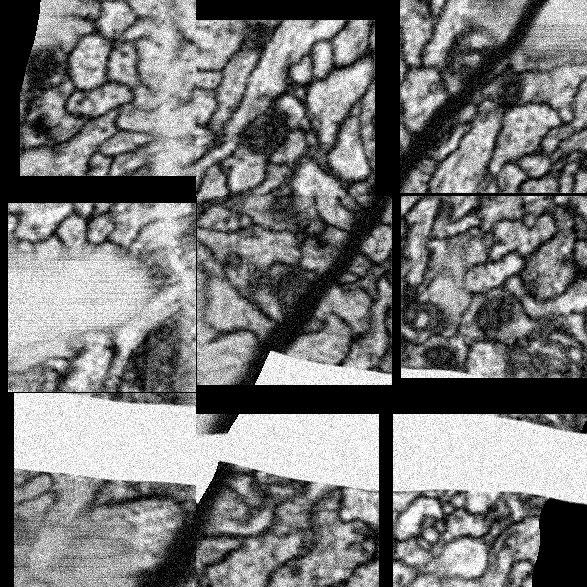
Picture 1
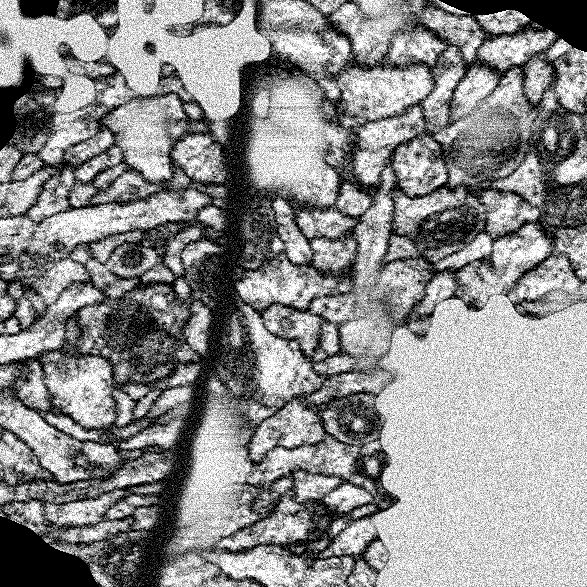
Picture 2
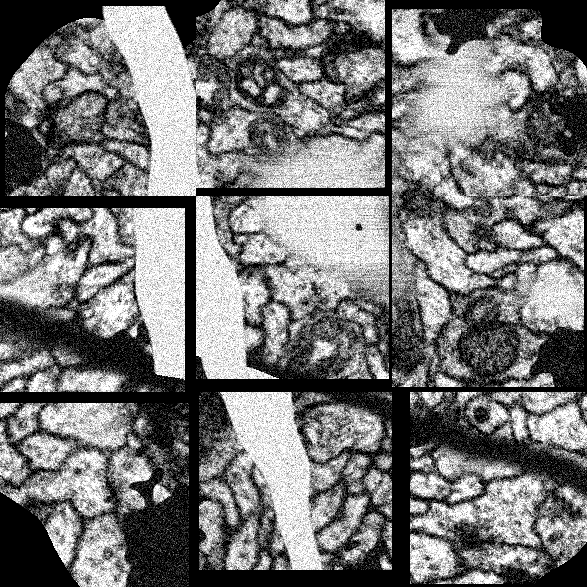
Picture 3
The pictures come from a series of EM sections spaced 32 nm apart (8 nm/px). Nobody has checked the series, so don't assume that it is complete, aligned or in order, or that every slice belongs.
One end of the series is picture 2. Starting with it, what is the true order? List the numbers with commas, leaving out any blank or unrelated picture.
2, 3, 1

